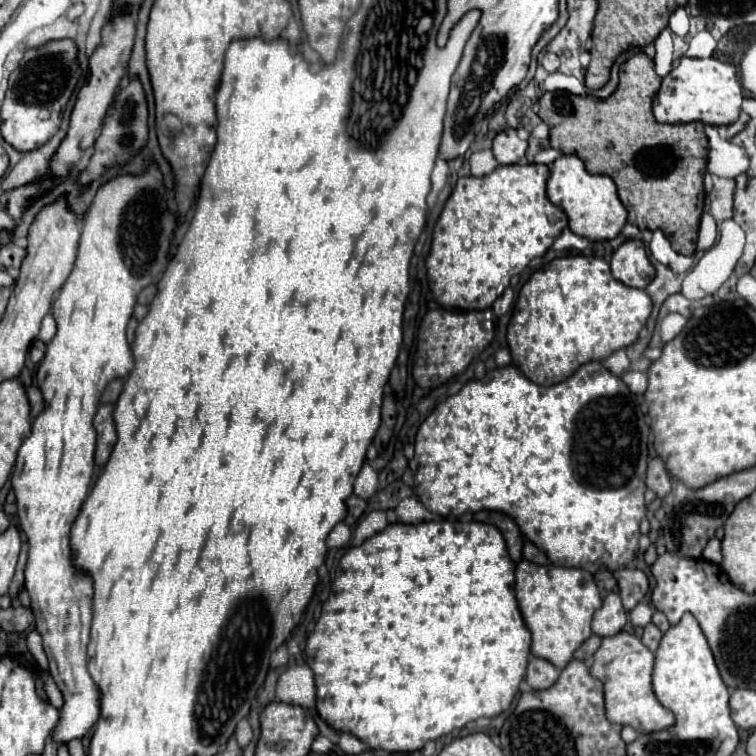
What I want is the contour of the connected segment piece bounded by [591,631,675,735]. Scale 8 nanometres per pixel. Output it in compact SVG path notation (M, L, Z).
M621 631L613 637L603 639L601 647L593 655L591 675L601 679L605 685L605 709L609 721L629 725L641 735L665 731L675 725L673 711L663 707L653 693L651 673L653 673L653 653L635 635Z

